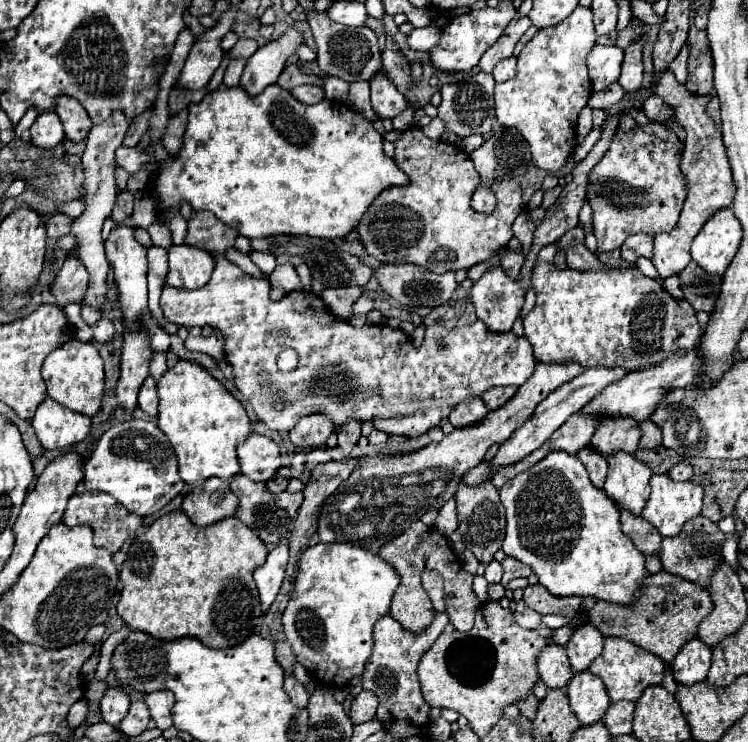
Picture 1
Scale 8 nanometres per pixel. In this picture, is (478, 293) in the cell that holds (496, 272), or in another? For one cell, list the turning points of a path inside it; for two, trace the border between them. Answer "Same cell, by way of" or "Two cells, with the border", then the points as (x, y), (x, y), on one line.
Same cell, by way of (486, 281)

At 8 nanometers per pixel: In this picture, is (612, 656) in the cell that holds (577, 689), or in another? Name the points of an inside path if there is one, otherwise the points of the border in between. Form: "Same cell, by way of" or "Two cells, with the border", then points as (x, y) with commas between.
Two cells, with the border (588, 670), (603, 680), (612, 702)

